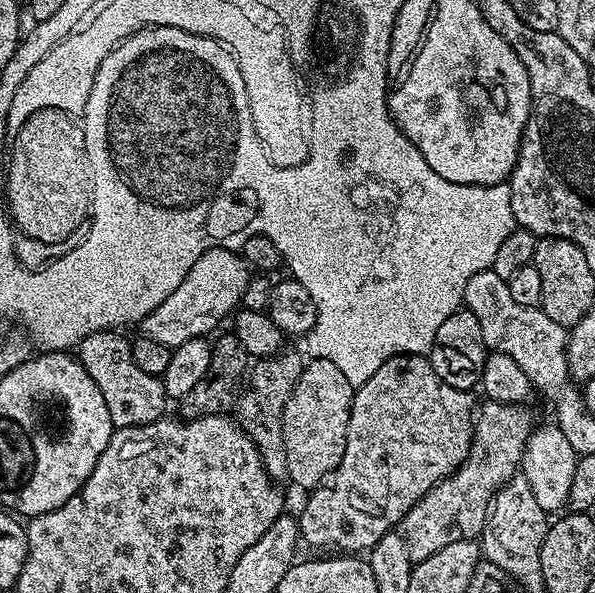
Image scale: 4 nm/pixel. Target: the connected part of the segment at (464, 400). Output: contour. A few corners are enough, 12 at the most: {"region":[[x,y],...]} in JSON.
{"region":[[423,354],[355,388],[303,542],[371,549],[468,458],[472,397]]}

